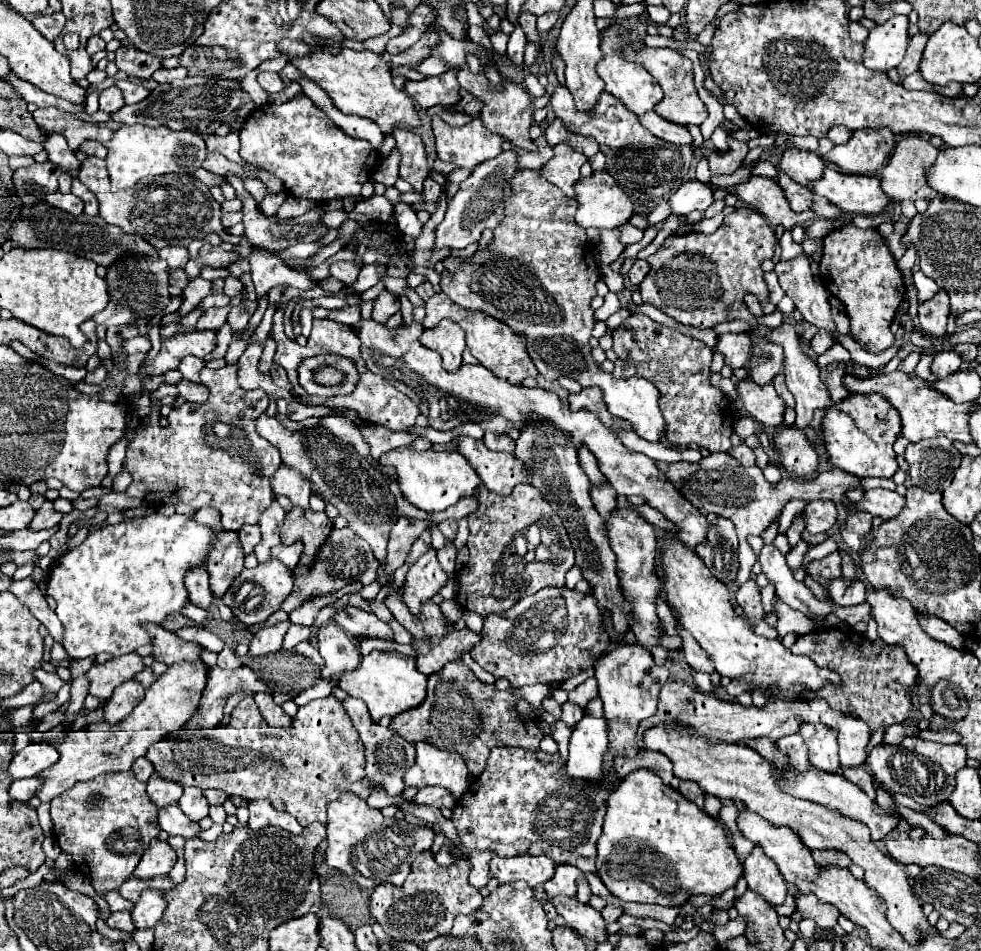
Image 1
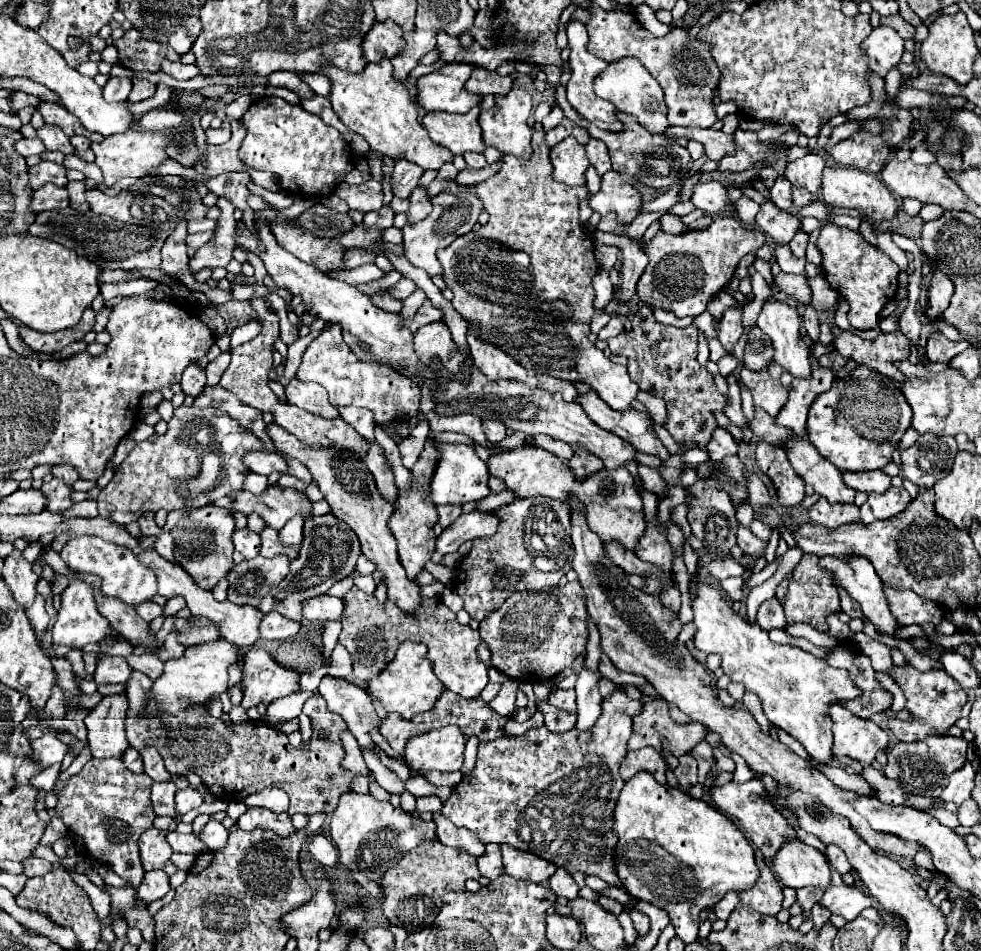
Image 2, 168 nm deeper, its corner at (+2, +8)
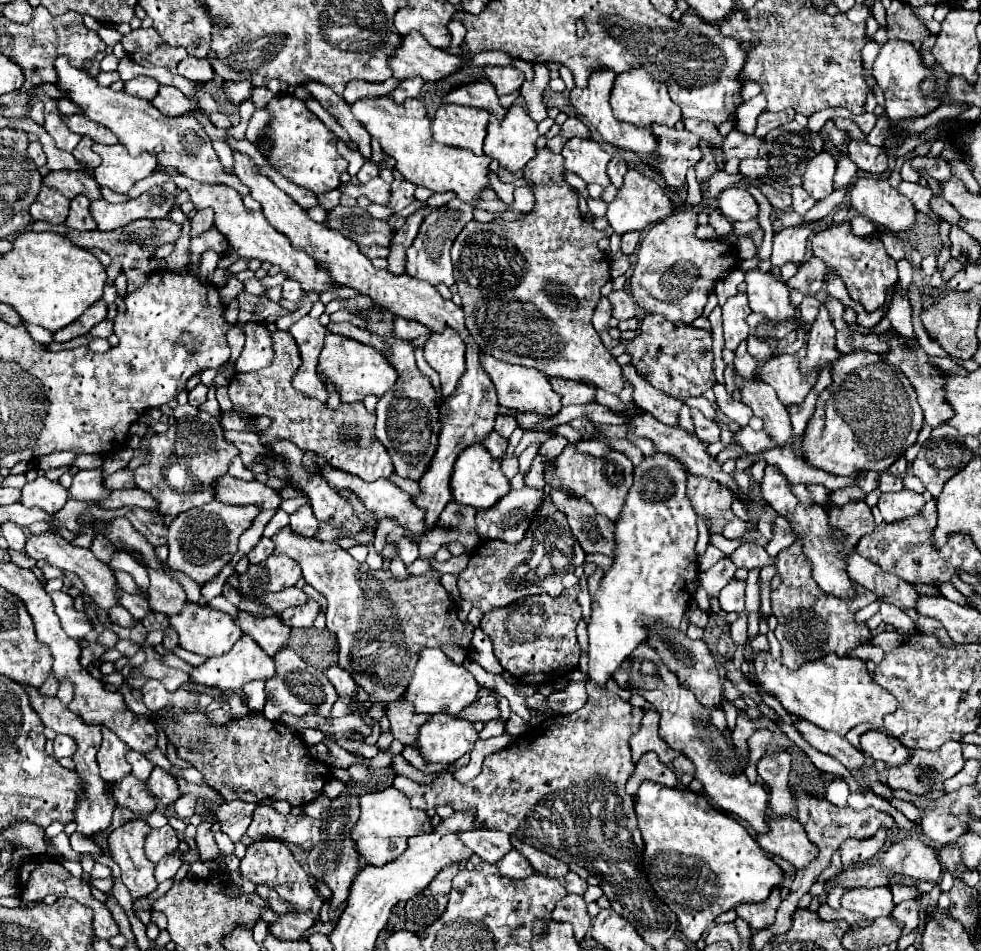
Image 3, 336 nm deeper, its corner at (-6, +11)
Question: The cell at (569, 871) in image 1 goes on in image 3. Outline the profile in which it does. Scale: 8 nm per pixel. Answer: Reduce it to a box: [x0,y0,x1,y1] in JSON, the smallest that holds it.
[563,872,587,894]

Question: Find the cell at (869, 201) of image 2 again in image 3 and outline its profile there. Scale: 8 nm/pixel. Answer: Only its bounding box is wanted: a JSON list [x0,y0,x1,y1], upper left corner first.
[847,176,915,232]

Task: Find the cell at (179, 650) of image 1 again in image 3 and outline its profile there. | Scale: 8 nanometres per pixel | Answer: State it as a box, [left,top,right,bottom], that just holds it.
[25,532,119,610]

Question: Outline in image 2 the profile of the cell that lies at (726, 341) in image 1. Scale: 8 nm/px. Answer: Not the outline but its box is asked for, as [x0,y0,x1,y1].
[719,309,743,351]

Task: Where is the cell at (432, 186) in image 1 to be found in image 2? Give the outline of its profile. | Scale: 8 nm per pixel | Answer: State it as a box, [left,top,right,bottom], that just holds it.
[407,187,431,223]

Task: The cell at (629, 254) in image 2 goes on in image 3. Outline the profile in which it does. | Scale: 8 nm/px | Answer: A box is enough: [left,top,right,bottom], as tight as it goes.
[609,290,637,320]

